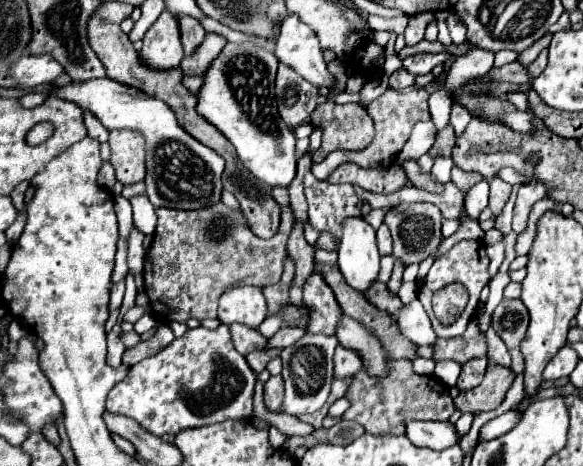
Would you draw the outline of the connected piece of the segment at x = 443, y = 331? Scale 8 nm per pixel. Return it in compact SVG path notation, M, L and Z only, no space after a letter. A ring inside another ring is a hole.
M460 240L460 242L454 244L454 248L452 248L450 252L442 254L440 258L434 260L434 264L432 264L432 268L430 268L430 272L428 272L428 276L424 278L424 282L422 282L422 286L420 286L418 300L420 300L422 306L426 308L430 320L432 320L432 328L434 328L434 332L436 332L438 338L454 338L454 336L460 336L460 334L466 330L466 324L470 322L470 318L472 318L472 316L476 314L476 310L478 310L478 298L480 298L480 292L482 292L482 288L484 288L484 284L486 284L488 280L490 280L490 274L488 274L488 256L486 256L484 244L482 244L480 240ZM452 282L460 282L462 286L466 286L466 290L468 290L468 294L470 294L470 300L468 300L468 306L464 308L464 312L456 318L456 322L444 326L444 324L440 324L440 322L436 320L436 316L434 316L434 312L432 312L432 306L430 306L430 298L432 298L432 294L434 294L436 290L440 290L440 288L444 288L444 286L448 286L448 284L452 284Z

